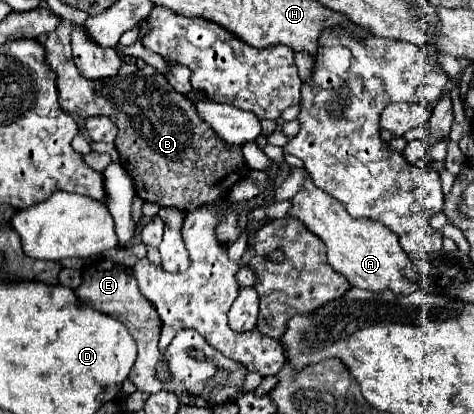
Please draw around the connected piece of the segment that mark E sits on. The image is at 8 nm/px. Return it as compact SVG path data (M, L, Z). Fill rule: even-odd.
M98 260L94 264L90 264L84 272L82 272L82 284L76 288L76 296L84 306L94 306L100 312L120 320L128 332L132 334L132 338L138 344L138 358L136 364L130 370L130 380L136 384L138 390L146 392L146 394L156 394L160 390L164 390L166 382L160 382L156 378L156 366L158 366L158 336L160 336L160 316L154 310L154 306L150 306L148 300L144 300L144 296L138 290L138 284L132 276L130 268L124 268L120 264L114 264L110 260Z

